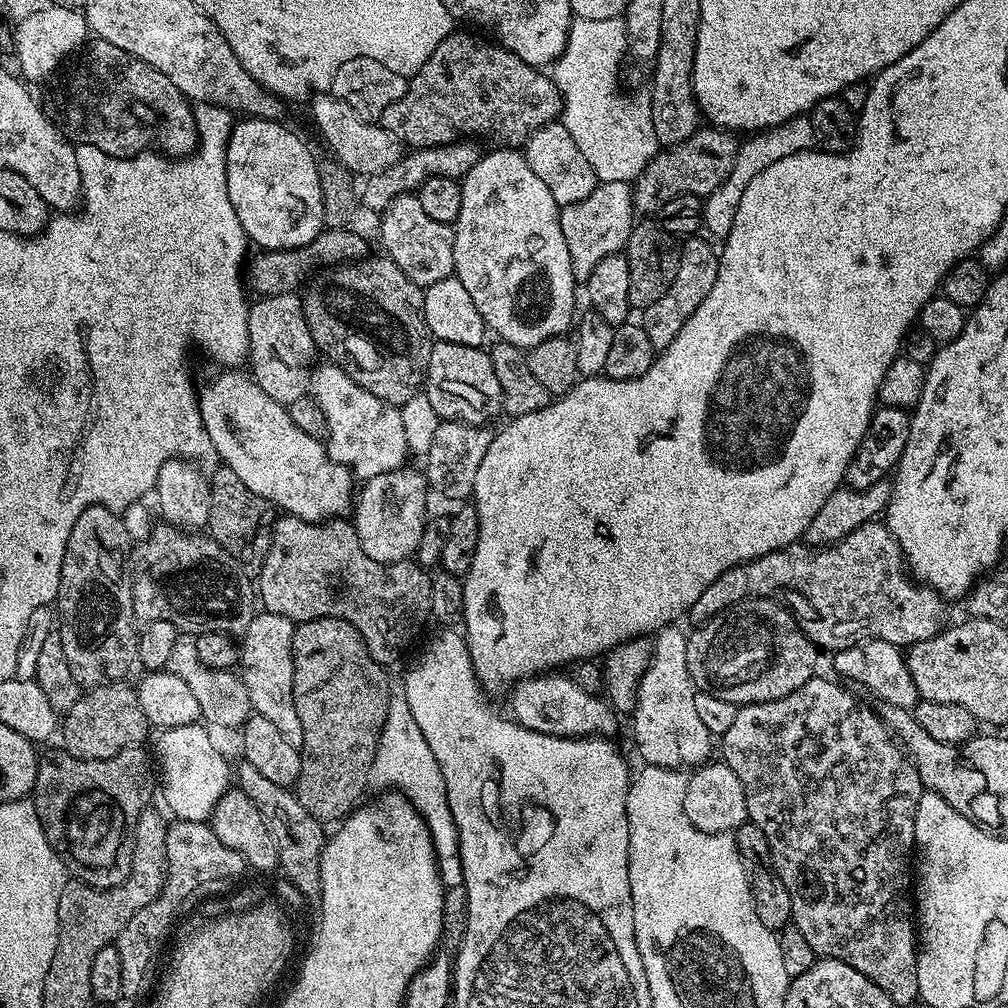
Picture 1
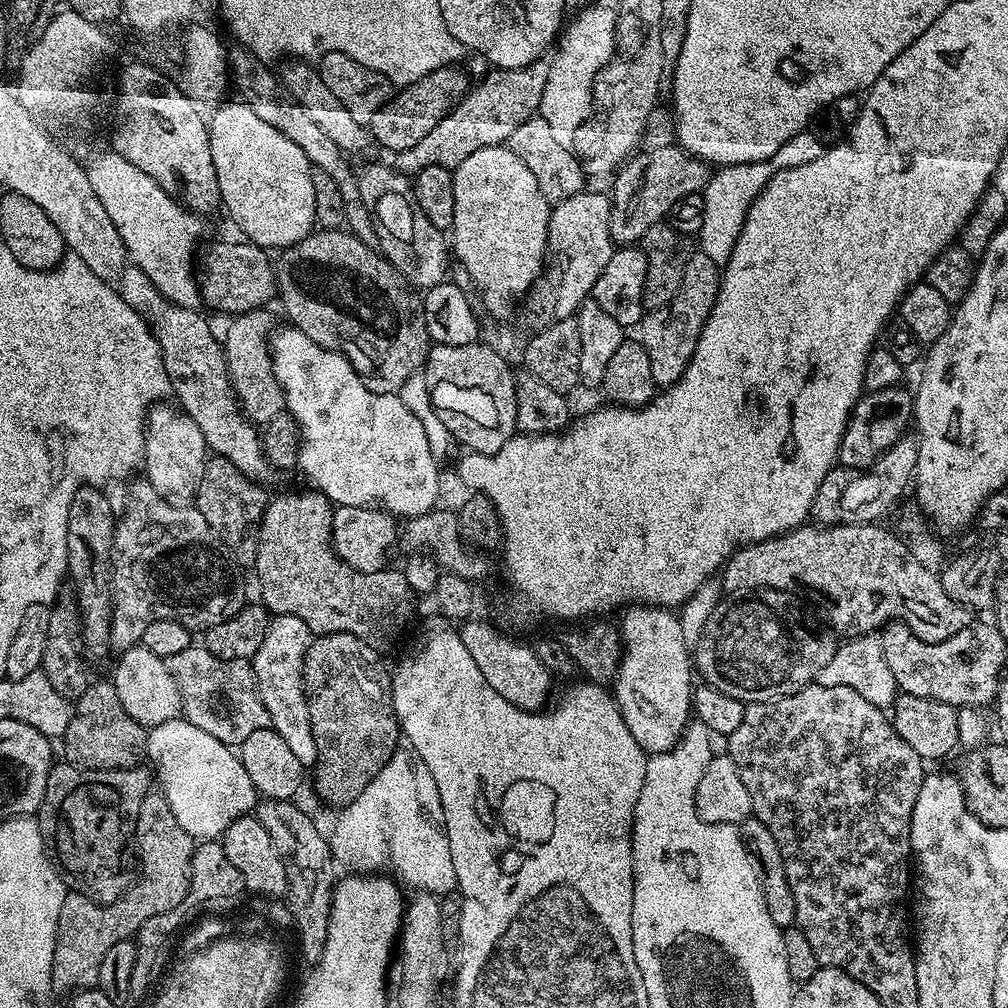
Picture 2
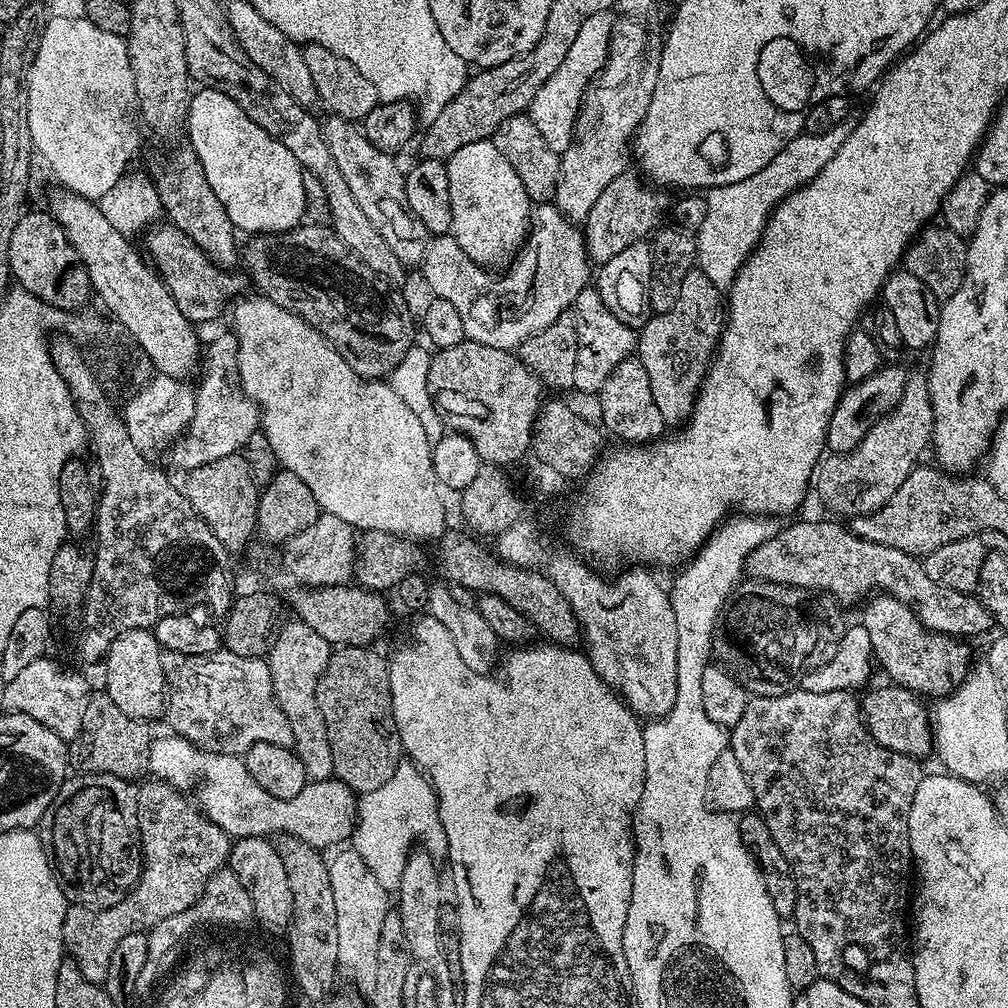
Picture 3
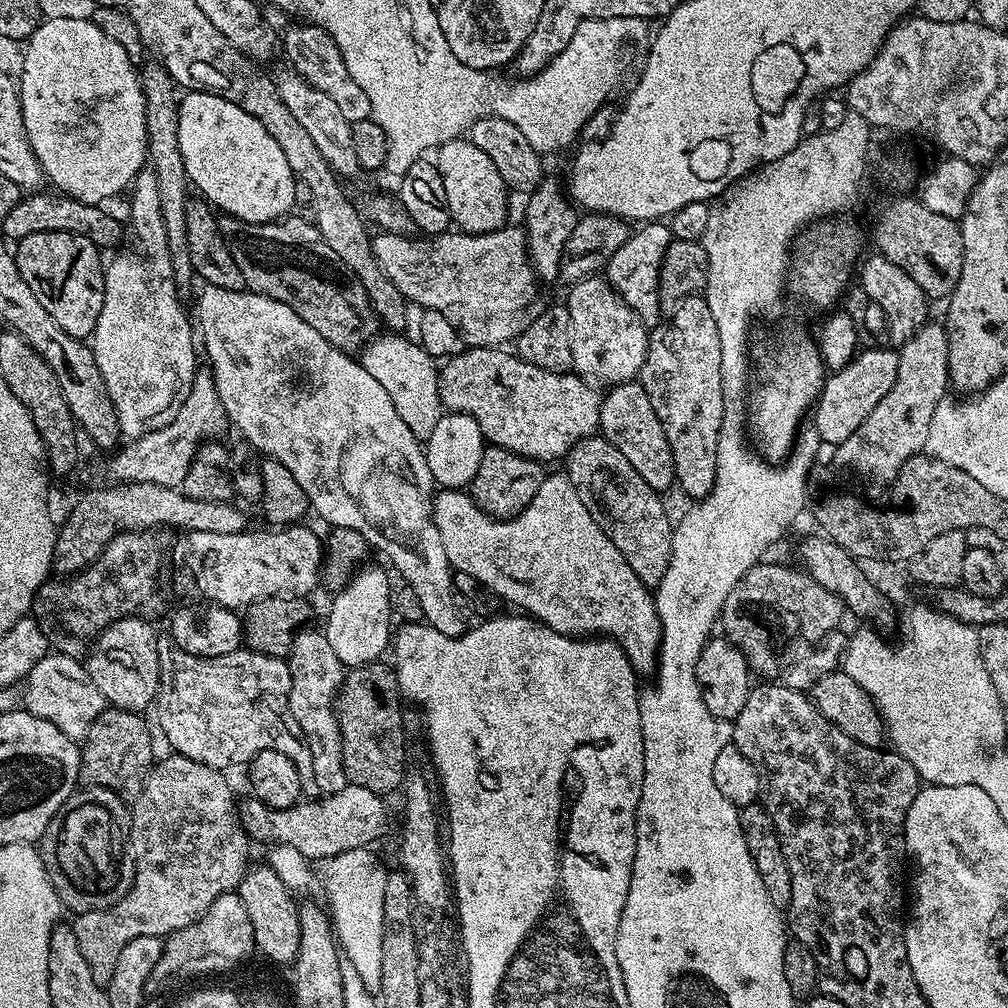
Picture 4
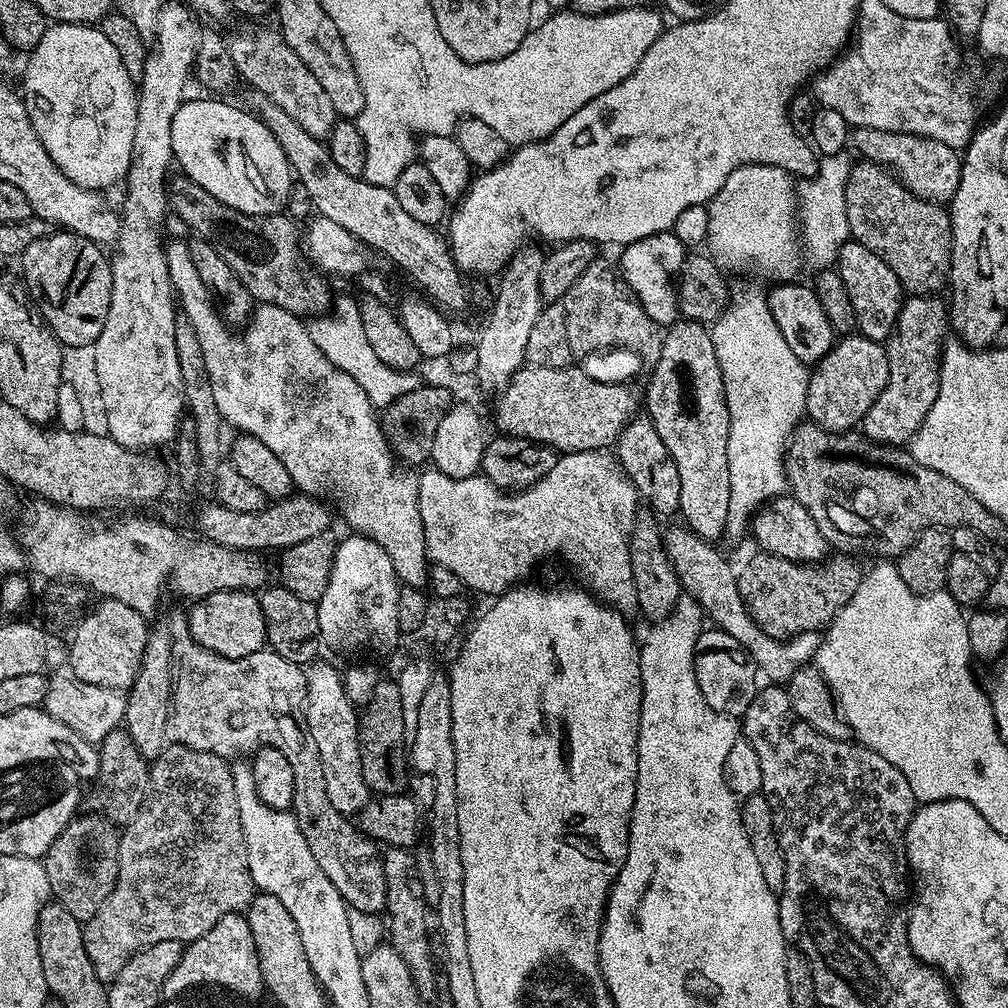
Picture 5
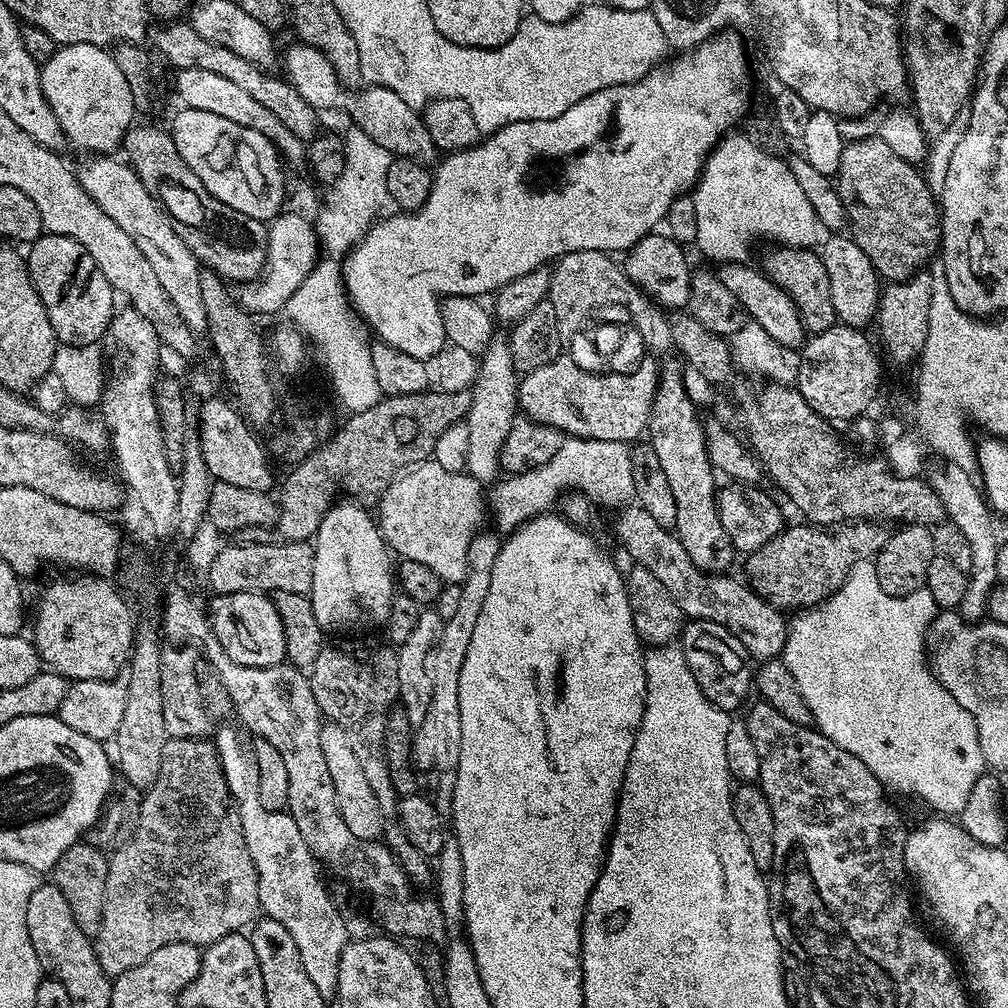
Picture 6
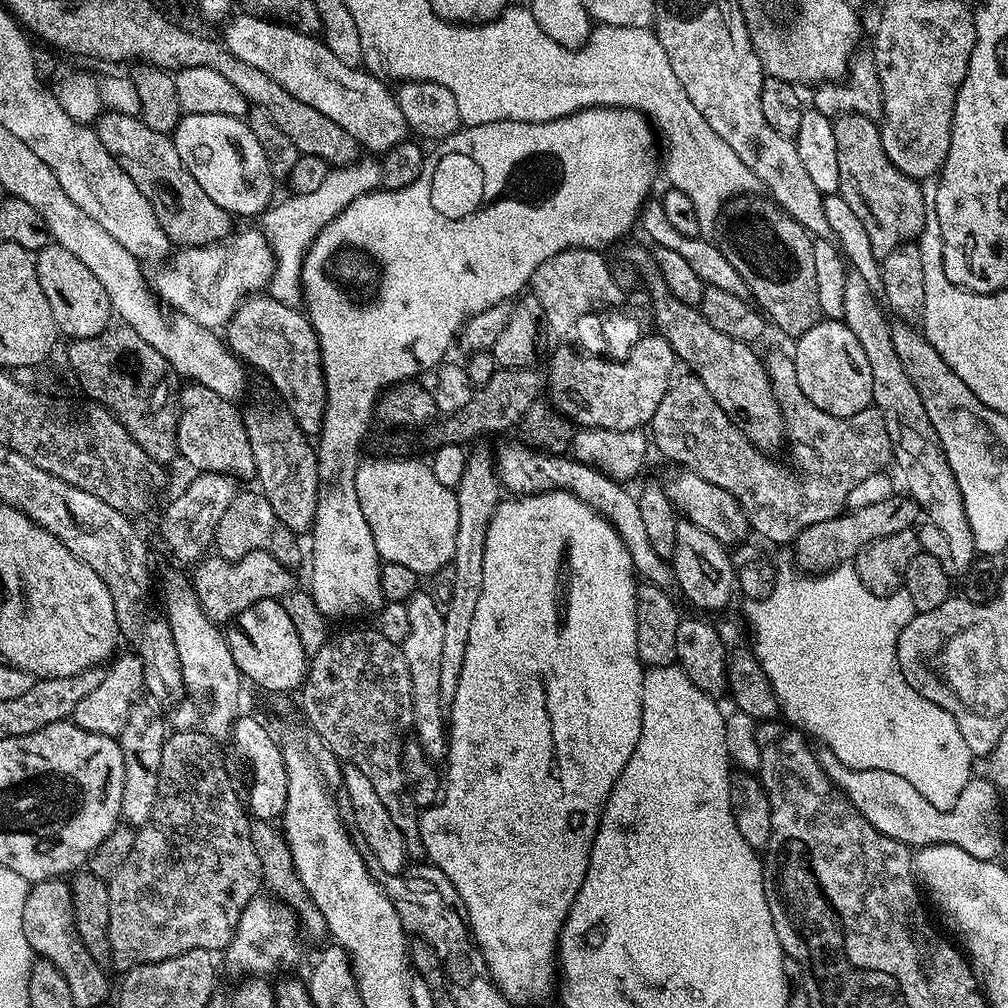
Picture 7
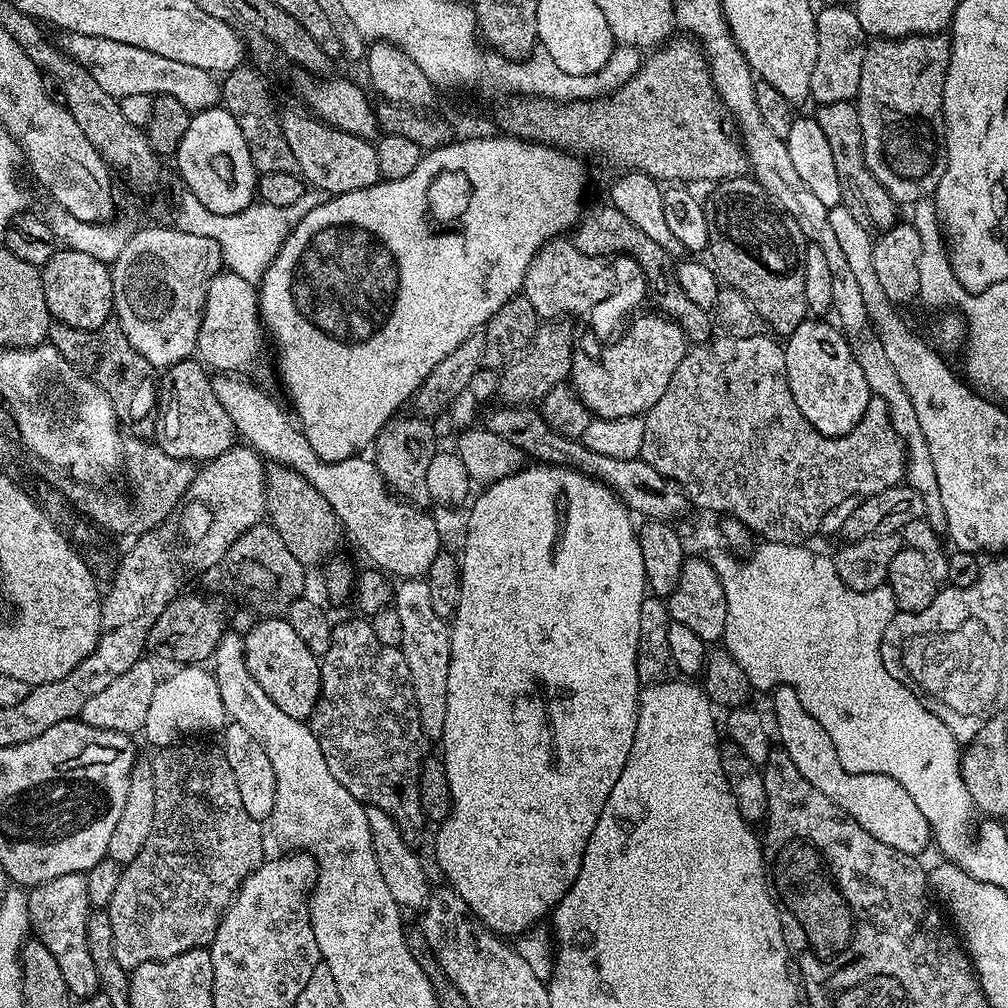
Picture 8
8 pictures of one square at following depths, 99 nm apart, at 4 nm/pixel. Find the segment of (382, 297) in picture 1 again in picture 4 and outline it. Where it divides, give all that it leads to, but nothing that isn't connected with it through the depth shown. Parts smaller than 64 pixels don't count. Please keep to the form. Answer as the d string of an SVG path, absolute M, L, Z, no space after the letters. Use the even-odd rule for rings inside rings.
M224 214L219 217L220 232L224 236L238 270L242 270L244 287L249 292L257 292L266 298L274 298L278 302L286 302L302 322L310 322L326 342L330 342L335 348L341 348L343 352L355 353L361 347L360 340L360 316L369 315L370 305L362 282L341 262L326 246L322 234L316 229L311 219L292 214L287 218L271 220L265 224L251 224L245 220L239 220L233 216Z

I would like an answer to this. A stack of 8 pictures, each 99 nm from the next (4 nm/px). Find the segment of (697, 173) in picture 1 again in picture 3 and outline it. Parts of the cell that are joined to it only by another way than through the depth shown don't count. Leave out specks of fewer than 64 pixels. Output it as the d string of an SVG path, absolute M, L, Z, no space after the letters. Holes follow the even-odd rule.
M629 170L614 178L614 182L610 182L610 186L602 190L598 202L590 206L590 214L583 221L585 246L588 249L588 259L593 265L610 262L610 258L626 250L626 246L634 246L634 242L651 237L661 227L660 219L663 216L665 219L669 211L669 193L659 187L649 186L639 175L636 177L634 172Z

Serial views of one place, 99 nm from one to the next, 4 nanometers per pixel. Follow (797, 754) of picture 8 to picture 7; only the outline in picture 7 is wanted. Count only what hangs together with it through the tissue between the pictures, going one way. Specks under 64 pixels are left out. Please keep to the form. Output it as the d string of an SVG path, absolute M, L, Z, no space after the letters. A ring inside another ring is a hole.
M830 746L817 751L817 760L823 768L827 778L837 789L844 793L844 796L862 814L864 818L880 833L887 837L900 841L909 848L924 847L932 844L948 844L958 846L974 858L983 860L995 860L1000 858L1004 848L1004 830L1006 823L1002 816L1001 793L989 780L983 776L972 776L962 788L962 794L958 801L950 809L938 808L931 805L928 798L915 789L914 784L906 778L902 778L900 772L888 770L862 770L846 766L841 759L834 754Z

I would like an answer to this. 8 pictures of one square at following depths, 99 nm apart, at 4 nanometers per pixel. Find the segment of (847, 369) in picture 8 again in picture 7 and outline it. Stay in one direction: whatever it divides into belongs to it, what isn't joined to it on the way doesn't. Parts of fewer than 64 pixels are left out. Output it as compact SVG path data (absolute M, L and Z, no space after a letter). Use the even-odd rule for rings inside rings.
M821 318L806 334L802 334L795 341L796 352L794 359L798 370L798 386L818 410L826 410L831 416L853 416L862 410L866 410L872 404L872 379L870 378L870 364L866 362L866 354L854 338L850 326L844 324L843 319L829 320Z

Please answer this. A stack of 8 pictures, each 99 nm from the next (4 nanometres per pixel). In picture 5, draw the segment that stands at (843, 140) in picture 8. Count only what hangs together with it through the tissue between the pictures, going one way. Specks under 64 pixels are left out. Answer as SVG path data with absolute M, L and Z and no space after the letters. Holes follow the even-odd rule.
M866 159L853 163L850 178L846 182L846 218L850 222L850 237L866 250L878 254L898 274L905 293L931 296L947 285L952 271L952 218L947 207L931 204L918 198L910 189L895 179L885 165Z

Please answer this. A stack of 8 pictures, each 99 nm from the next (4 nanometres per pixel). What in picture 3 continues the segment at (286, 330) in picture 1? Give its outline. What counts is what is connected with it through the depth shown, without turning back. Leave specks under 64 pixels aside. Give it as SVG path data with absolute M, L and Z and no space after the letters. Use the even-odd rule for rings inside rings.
M231 331L207 341L202 352L202 367L199 369L200 385L195 385L196 405L194 416L188 423L188 431L171 445L172 464L176 468L191 470L214 462L214 458L226 458L240 452L246 446L250 434L260 428L260 407L252 397L245 395L240 386L240 363L238 341Z

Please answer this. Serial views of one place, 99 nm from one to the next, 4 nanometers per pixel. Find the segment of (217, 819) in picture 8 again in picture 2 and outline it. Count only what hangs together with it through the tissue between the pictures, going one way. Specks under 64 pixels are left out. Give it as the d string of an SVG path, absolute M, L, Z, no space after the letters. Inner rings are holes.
M150 794L142 798L136 823L136 850L140 877L112 904L96 904L74 891L65 895L62 910L58 910L52 963L52 986L57 993L72 994L82 988L97 987L100 982L98 970L102 970L106 950L110 950L114 942L133 939L136 931L150 922L154 914L172 911L187 895L194 839L178 826L164 795Z

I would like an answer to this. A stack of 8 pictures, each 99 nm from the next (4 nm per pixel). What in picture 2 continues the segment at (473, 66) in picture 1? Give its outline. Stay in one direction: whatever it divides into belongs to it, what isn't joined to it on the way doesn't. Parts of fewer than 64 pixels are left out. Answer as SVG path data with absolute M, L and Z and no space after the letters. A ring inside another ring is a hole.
M445 66L418 78L418 82L401 87L392 99L374 114L370 125L370 136L392 154L402 150L410 150L418 138L426 138L434 126L438 126L441 118L468 93L470 79L460 66Z

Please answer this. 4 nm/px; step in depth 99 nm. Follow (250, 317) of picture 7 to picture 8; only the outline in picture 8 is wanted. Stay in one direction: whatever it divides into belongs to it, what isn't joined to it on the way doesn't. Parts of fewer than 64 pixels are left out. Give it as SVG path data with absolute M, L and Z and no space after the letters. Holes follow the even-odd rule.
M222 270L207 286L206 302L196 339L197 357L215 371L240 376L254 376L264 360L266 329L260 317L257 287L241 275Z

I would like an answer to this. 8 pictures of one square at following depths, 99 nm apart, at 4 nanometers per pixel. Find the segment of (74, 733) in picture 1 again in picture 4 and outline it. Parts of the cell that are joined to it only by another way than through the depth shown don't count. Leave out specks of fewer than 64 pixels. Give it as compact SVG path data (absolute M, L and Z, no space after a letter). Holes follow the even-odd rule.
M105 707L102 714L90 726L80 749L80 780L93 788L109 788L117 792L126 802L134 802L142 794L148 773L152 771L152 732L148 729L145 717L139 712L128 712L124 708Z

